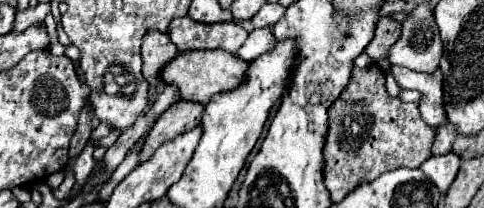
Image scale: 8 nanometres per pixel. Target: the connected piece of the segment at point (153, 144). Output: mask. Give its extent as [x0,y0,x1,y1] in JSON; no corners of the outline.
[140,98,204,162]

